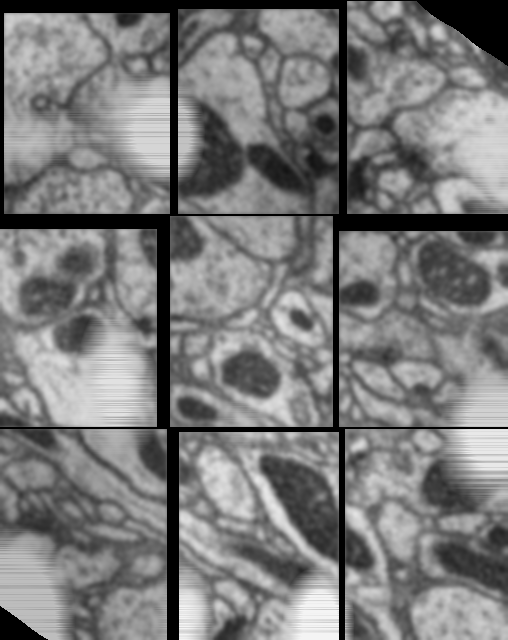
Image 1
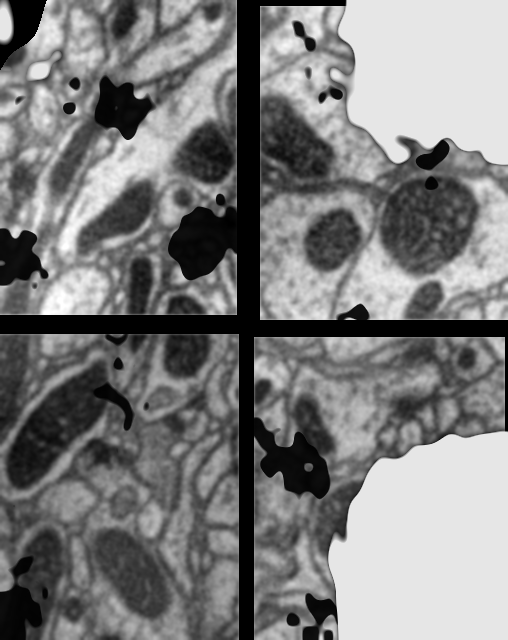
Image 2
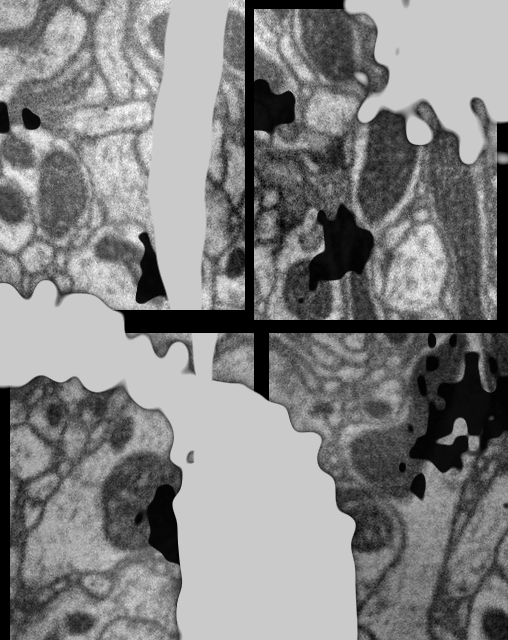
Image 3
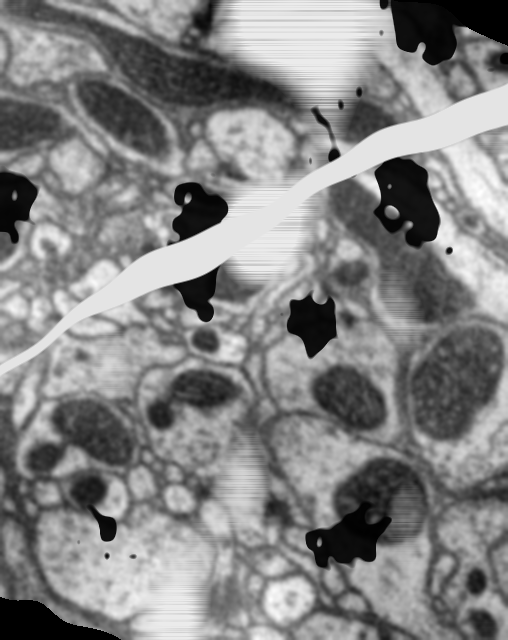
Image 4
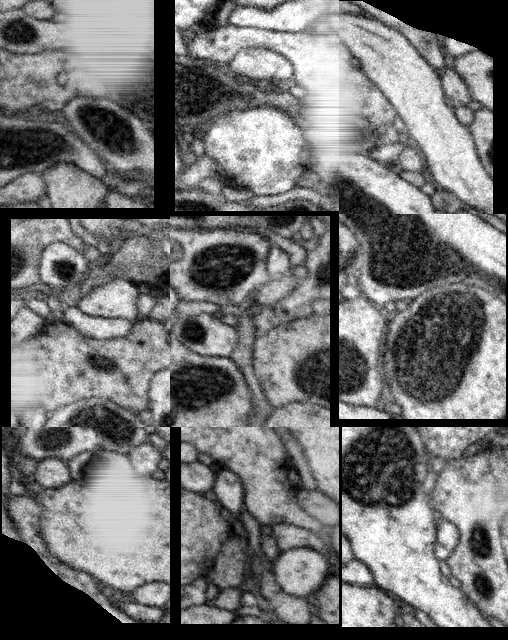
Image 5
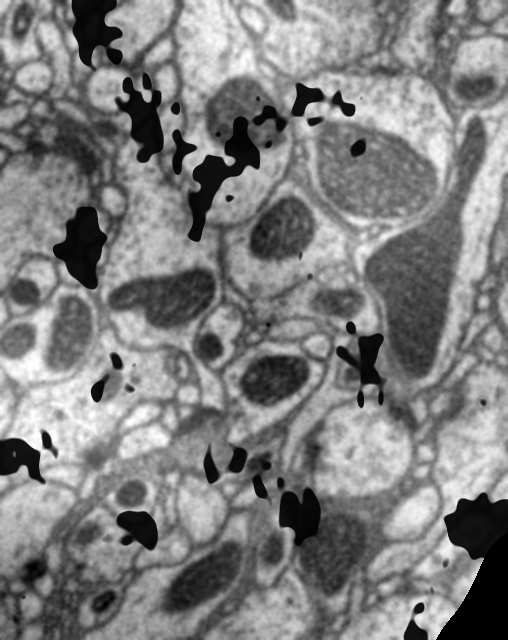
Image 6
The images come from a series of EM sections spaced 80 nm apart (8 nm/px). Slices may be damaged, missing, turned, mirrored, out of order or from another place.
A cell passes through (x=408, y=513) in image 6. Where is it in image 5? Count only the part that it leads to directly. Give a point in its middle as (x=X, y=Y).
(x=257, y=63)

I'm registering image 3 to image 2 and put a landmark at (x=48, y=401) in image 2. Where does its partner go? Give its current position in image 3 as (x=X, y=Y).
(x=404, y=183)

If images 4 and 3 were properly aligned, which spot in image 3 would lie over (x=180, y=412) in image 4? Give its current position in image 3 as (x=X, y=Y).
(x=118, y=271)

